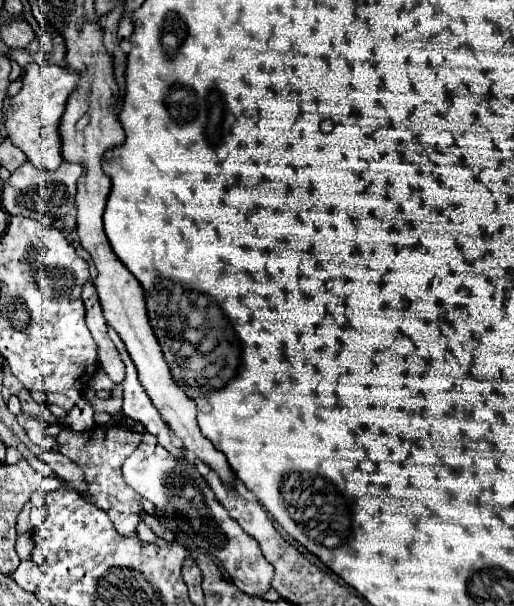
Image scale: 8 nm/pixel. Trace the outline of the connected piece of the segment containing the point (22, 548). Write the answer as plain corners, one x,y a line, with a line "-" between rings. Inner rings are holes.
20,535
16,541
16,551
20,561
30,559
30,551
32,551
32,535

